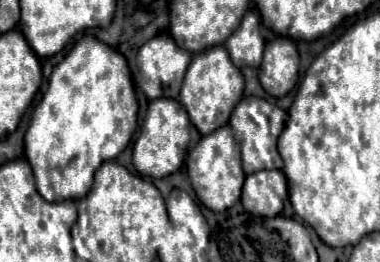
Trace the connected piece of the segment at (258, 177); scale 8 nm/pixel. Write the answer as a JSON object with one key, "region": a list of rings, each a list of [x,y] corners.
{"region":[[[280,170],[257,171],[247,175],[239,201],[245,213],[271,218],[283,211],[287,179]]]}

